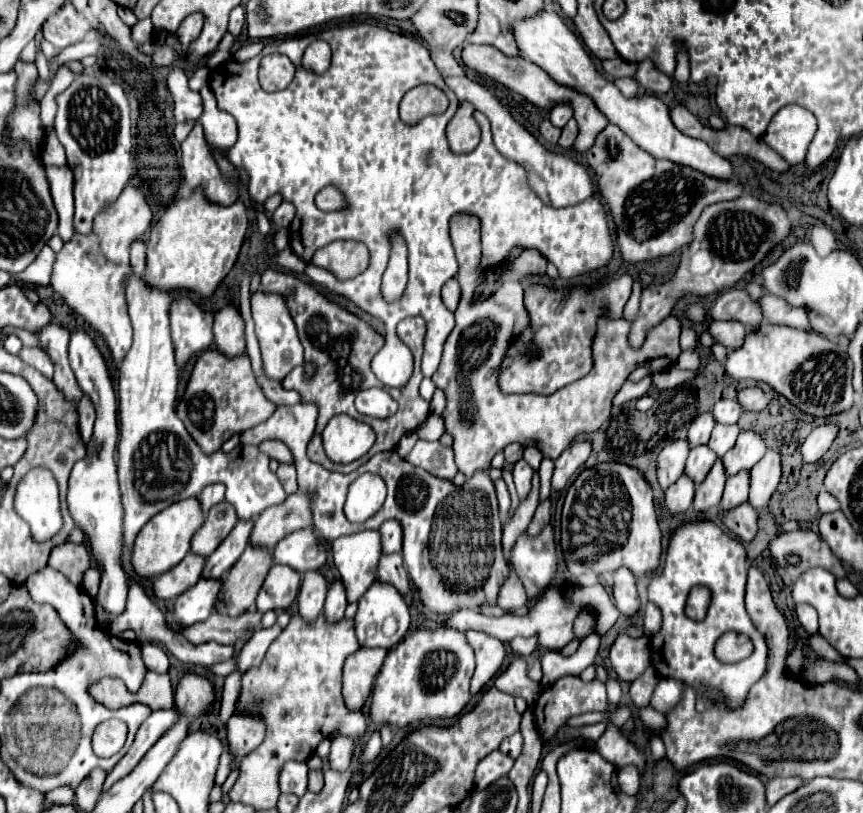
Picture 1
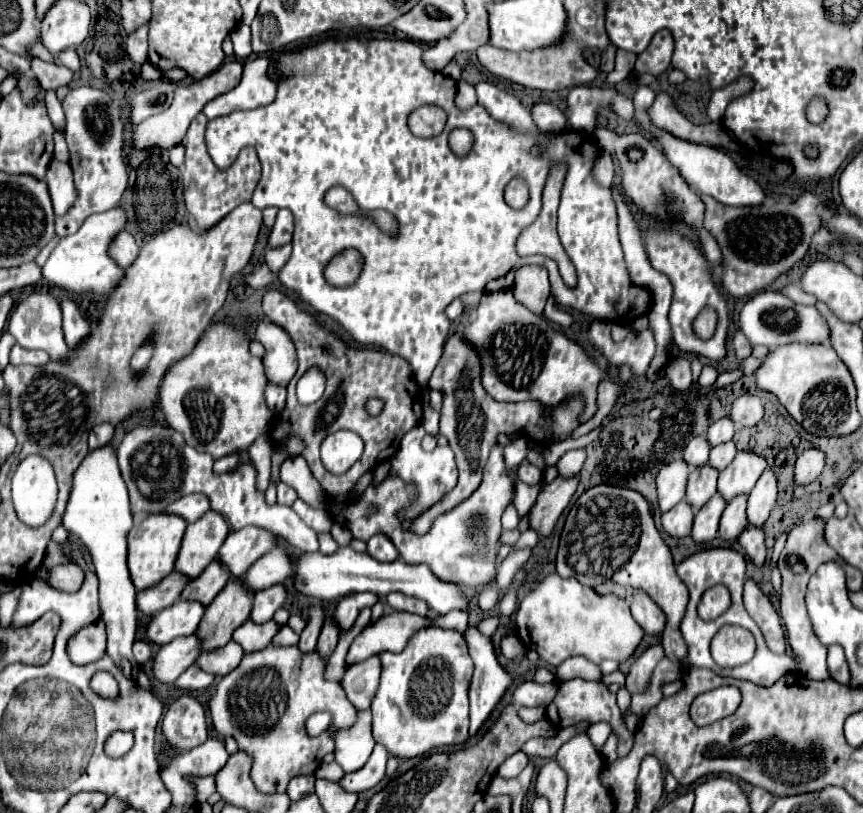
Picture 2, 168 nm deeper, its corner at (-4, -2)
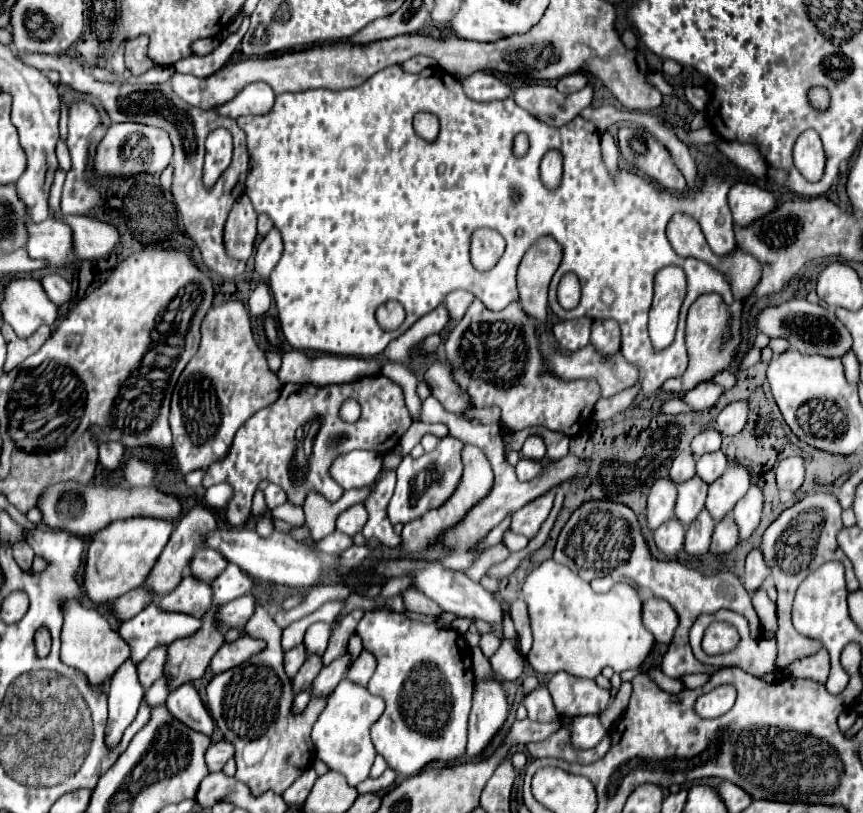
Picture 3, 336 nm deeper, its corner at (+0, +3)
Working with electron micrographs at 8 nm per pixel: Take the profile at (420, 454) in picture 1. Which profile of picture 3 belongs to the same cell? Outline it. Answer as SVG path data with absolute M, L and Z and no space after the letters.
M447 435L439 441L437 449L431 453L421 455L419 459L411 459L409 455L401 461L397 467L397 487L395 495L391 497L389 503L389 519L393 525L401 523L405 525L407 521L415 521L427 513L427 509L437 509L455 493L455 485L459 485L459 477L463 475L463 461L461 461L461 451L463 451L463 441Z

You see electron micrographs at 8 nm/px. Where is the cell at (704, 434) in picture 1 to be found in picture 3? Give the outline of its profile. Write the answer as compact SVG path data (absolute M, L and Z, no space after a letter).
M683 451L673 459L669 475L671 475L671 481L675 483L683 483L695 475L695 459L691 451Z

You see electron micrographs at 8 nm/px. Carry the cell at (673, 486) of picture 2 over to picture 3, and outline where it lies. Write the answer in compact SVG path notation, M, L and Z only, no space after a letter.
M667 477L655 481L647 497L647 527L655 531L659 525L673 517L673 505L677 497L677 485Z

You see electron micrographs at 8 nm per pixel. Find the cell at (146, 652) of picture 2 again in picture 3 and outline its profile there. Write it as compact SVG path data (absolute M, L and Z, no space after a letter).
M67 601L63 605L63 631L61 631L61 661L87 675L91 687L101 689L115 673L115 669L129 659L129 645L113 631L109 619L87 607L81 601Z

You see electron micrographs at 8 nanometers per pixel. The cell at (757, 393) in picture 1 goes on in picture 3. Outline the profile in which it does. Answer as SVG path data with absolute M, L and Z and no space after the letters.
M737 401L737 403L729 403L717 417L717 425L715 429L725 437L725 435L737 435L745 423L747 423L747 403L745 401Z

